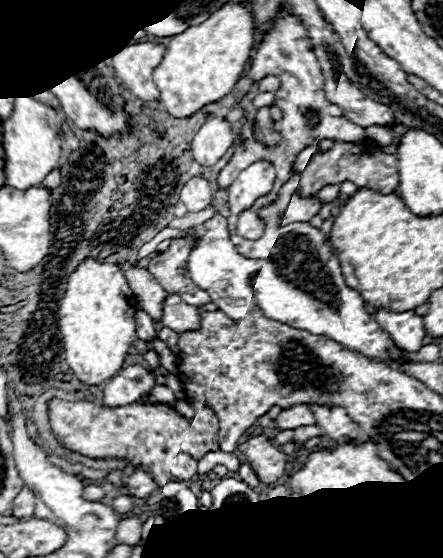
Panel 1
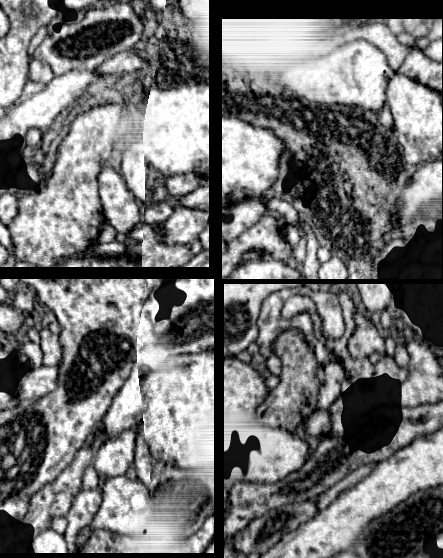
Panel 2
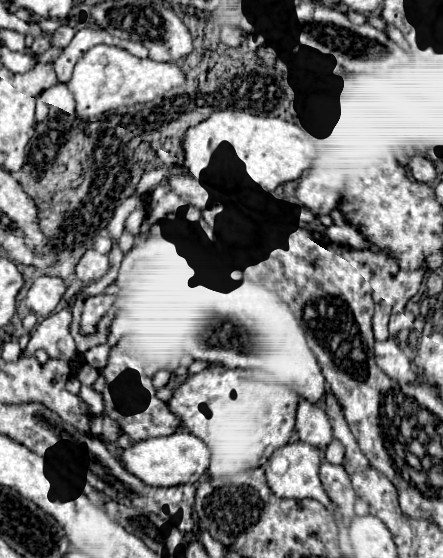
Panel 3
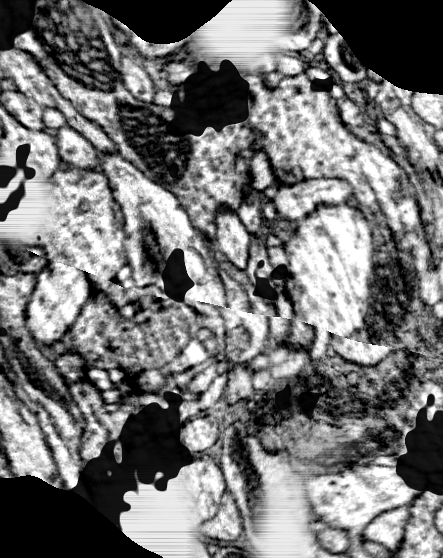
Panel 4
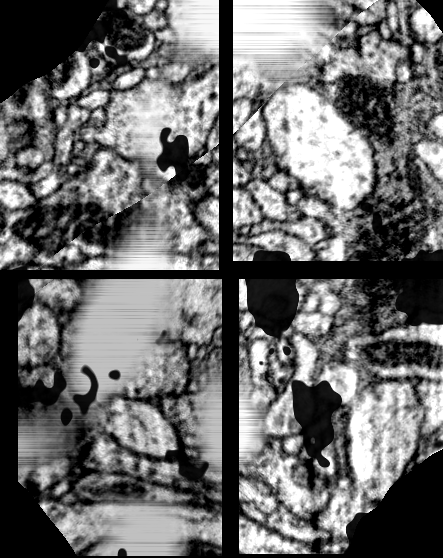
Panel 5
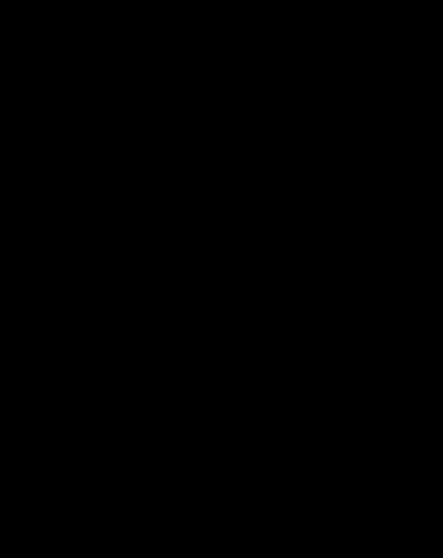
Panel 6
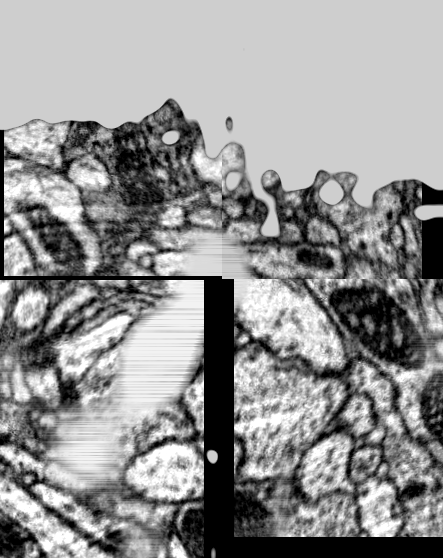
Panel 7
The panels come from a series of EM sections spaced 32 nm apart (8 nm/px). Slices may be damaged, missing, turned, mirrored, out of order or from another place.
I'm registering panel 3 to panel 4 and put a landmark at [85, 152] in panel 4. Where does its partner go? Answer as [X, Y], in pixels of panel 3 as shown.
[315, 414]

